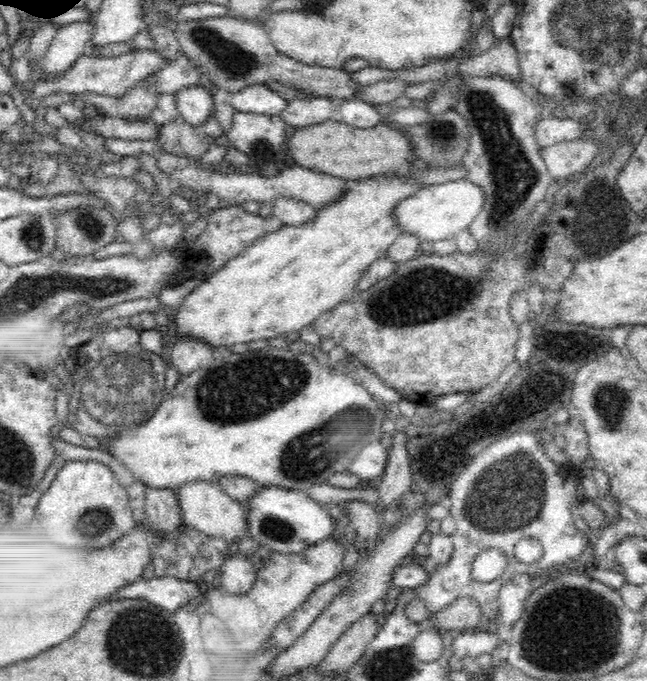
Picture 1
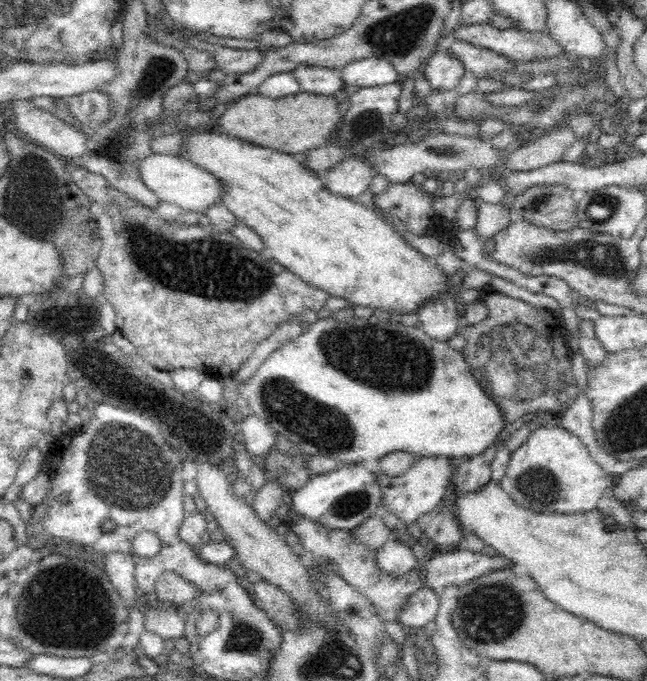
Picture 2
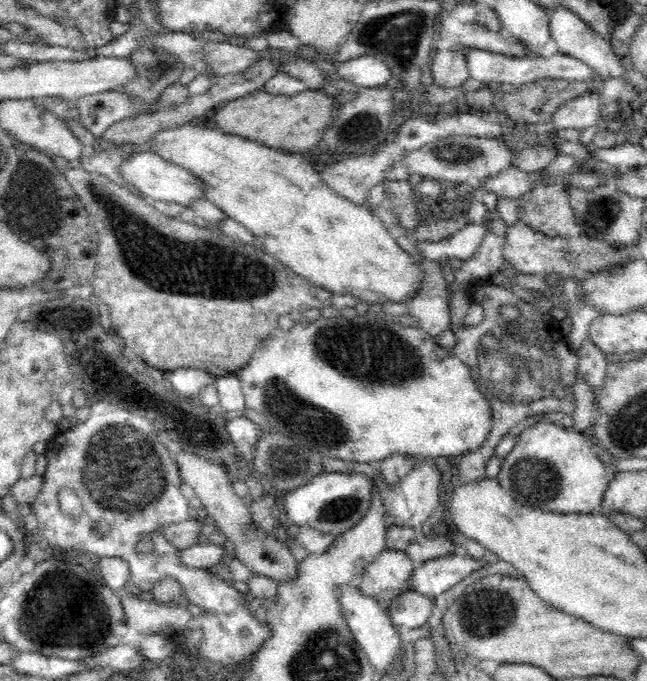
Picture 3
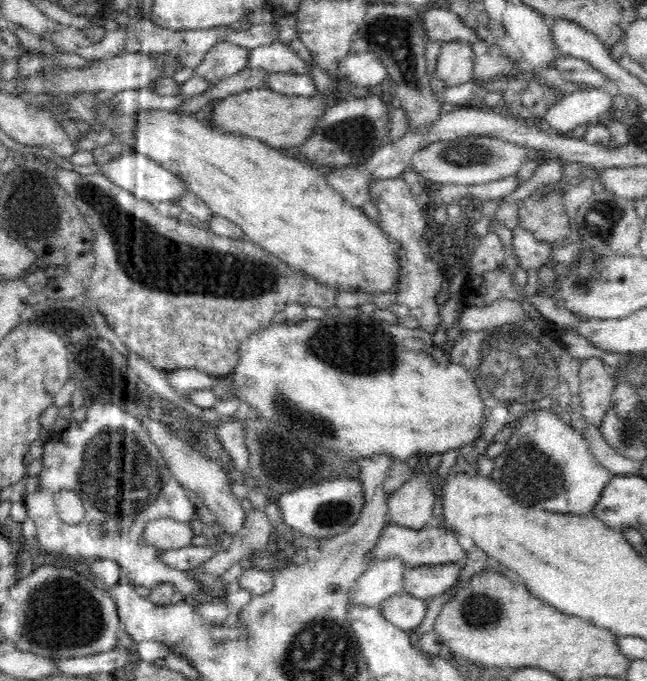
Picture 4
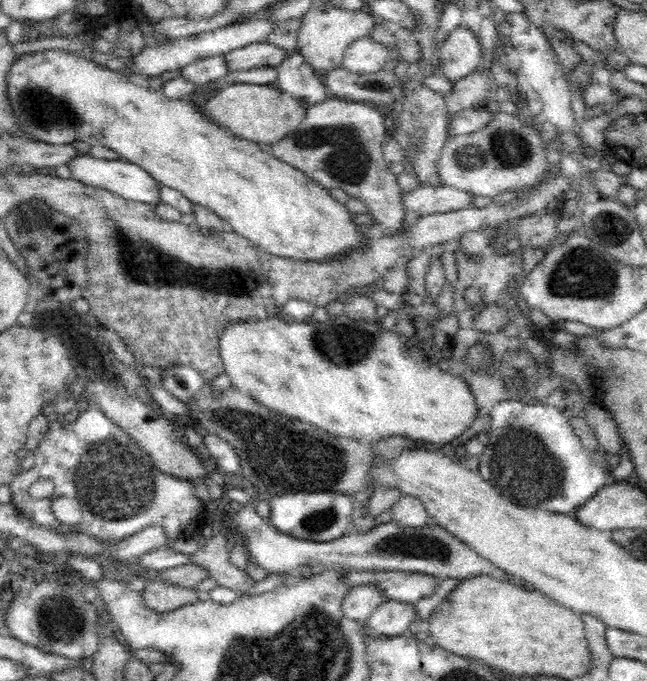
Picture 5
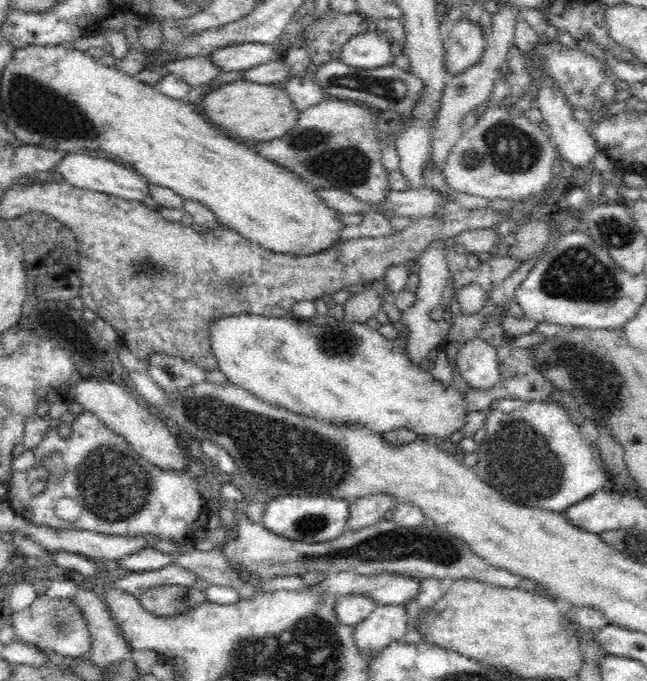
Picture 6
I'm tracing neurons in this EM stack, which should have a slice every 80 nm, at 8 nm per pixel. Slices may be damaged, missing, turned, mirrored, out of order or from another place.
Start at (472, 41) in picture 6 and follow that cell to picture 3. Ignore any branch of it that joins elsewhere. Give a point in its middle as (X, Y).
(449, 67)

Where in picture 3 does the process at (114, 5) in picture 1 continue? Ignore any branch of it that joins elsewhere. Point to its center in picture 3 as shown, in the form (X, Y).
(528, 23)

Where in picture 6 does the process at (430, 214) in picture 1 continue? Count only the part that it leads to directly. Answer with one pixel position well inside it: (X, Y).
(83, 172)

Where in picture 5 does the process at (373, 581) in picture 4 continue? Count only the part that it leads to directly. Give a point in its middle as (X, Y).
(358, 605)

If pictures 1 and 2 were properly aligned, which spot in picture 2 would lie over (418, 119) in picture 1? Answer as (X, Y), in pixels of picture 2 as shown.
(215, 92)

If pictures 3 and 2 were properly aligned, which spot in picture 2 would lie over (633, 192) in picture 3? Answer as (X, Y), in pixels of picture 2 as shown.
(633, 192)

